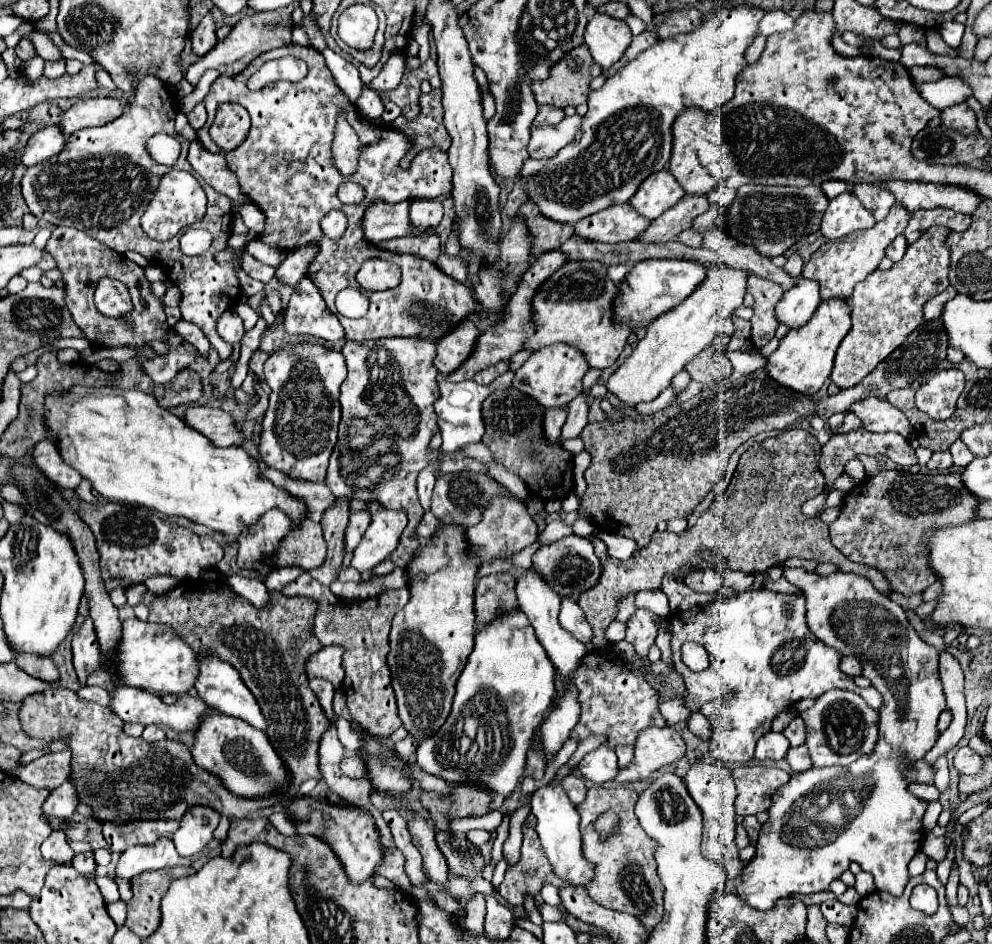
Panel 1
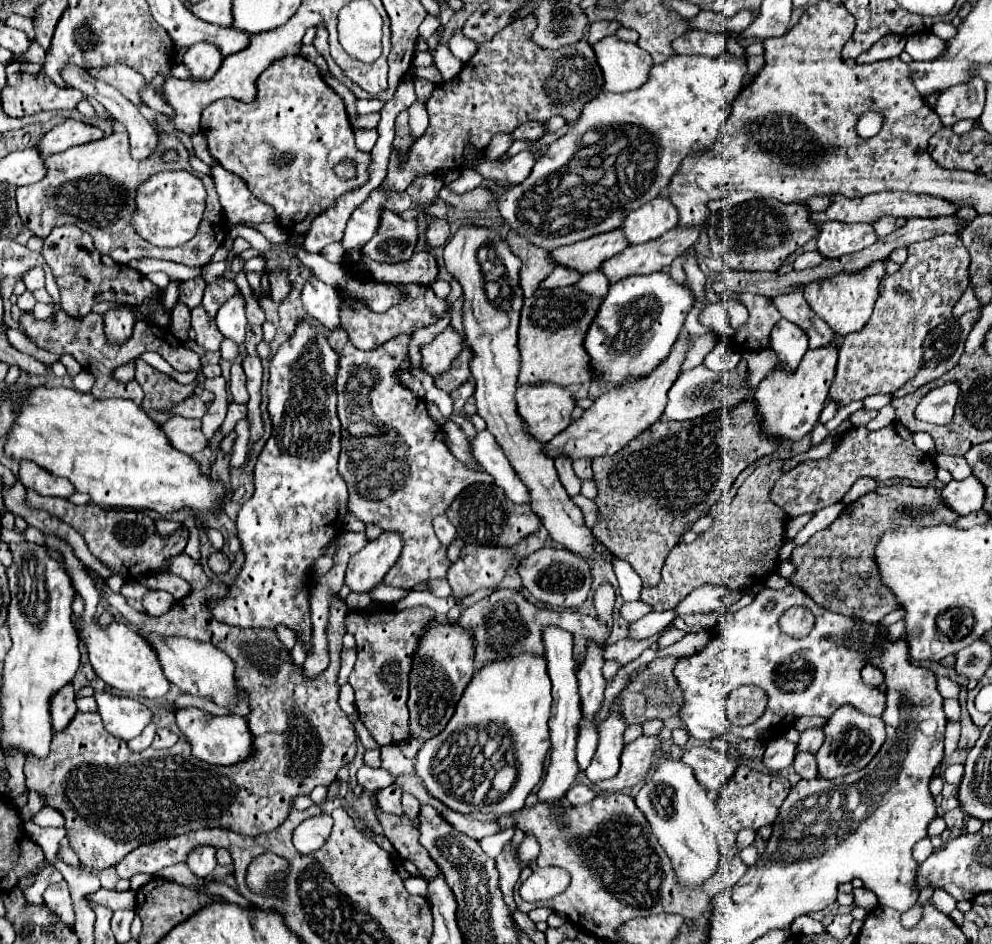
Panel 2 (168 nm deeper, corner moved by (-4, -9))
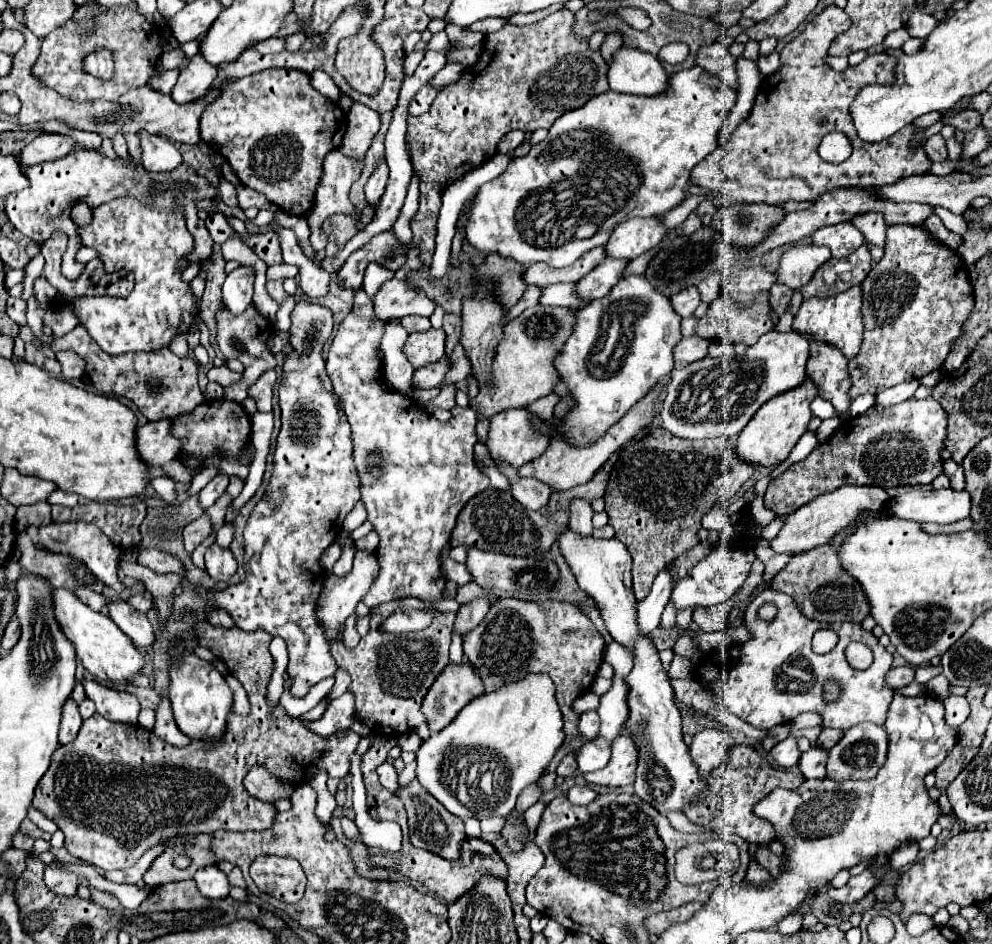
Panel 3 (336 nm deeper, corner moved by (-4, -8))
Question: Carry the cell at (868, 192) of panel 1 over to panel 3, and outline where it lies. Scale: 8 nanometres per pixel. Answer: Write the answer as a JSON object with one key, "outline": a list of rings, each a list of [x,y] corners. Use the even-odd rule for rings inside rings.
{"outline":[[[892,224],[886,232],[884,258],[870,270],[862,282],[864,290],[864,340],[858,356],[848,362],[850,372],[850,400],[860,394],[878,394],[900,382],[910,382],[938,370],[950,352],[950,342],[960,336],[962,320],[974,308],[974,296],[966,262],[956,250],[936,240],[928,230],[914,224]]]}

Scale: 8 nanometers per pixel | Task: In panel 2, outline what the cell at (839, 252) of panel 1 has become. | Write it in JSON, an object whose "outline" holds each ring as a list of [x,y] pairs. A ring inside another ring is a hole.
{"outline":[[[878,261],[870,269],[862,269],[862,273],[842,273],[830,281],[814,281],[806,285],[804,299],[810,309],[824,319],[834,333],[846,337],[848,333],[860,331],[872,313],[874,301],[878,297],[878,281],[884,277],[884,263]]]}

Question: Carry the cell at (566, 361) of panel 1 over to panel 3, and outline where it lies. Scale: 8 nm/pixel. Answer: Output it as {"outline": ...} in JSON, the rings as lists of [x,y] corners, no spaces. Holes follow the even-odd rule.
{"outline":[[[510,408],[490,418],[488,452],[494,460],[506,460],[520,468],[522,464],[538,458],[550,444],[546,432],[538,432],[532,422],[532,412],[522,408]]]}

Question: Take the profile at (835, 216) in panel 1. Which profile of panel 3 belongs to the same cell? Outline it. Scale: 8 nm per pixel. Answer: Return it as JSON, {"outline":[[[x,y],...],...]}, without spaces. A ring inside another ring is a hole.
{"outline":[[[842,222],[816,230],[812,234],[812,242],[818,246],[828,246],[832,250],[832,258],[846,258],[858,246],[862,246],[866,238],[852,222]]]}

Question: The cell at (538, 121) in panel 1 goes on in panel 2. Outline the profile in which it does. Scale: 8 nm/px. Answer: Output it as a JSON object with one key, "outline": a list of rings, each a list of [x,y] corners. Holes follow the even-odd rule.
{"outline":[[[536,121],[524,123],[516,131],[512,131],[512,139],[514,141],[520,141],[520,139],[538,139],[542,135],[544,135],[544,125],[542,123],[536,123]]]}

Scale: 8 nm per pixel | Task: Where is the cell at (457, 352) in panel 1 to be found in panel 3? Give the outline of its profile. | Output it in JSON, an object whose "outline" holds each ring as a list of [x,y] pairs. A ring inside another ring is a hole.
{"outline":[[[430,328],[428,332],[416,332],[410,334],[404,346],[404,354],[408,360],[416,366],[422,368],[426,364],[434,364],[440,358],[444,358],[444,344],[446,344],[446,332]]]}

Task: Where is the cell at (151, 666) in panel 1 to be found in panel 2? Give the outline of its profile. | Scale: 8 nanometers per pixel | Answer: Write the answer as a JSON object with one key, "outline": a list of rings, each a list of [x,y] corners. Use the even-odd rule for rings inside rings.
{"outline":[[[46,535],[46,543],[50,551],[64,551],[64,559],[66,559],[66,567],[72,573],[72,581],[74,581],[74,589],[84,597],[84,613],[80,617],[74,617],[76,629],[78,629],[78,637],[84,641],[86,651],[88,651],[88,659],[92,669],[96,671],[96,675],[108,683],[110,687],[124,691],[128,695],[140,697],[140,699],[158,699],[164,697],[166,691],[170,689],[170,681],[164,677],[162,667],[158,665],[158,657],[156,653],[150,649],[150,645],[130,627],[126,627],[124,623],[110,623],[108,627],[102,627],[96,621],[96,607],[100,601],[100,595],[92,583],[92,579],[86,575],[84,565],[74,557],[72,549],[64,545],[62,539],[54,537],[54,535]],[[76,571],[84,571],[84,573],[76,573]]]}

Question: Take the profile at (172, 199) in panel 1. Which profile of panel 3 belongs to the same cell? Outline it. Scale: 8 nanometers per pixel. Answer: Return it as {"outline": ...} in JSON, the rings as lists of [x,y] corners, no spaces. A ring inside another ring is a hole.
{"outline":[[[184,186],[180,188],[160,188],[154,190],[150,206],[142,206],[142,202],[134,196],[120,196],[118,200],[110,200],[94,210],[94,220],[86,228],[78,228],[78,234],[82,238],[84,246],[94,248],[100,252],[100,258],[108,270],[120,270],[126,268],[136,276],[136,288],[128,298],[78,298],[74,302],[66,302],[60,294],[56,300],[72,306],[78,314],[80,324],[86,326],[90,336],[100,344],[100,348],[108,354],[126,354],[126,352],[138,352],[138,350],[158,350],[162,346],[168,346],[170,340],[186,332],[194,320],[196,312],[196,300],[190,292],[190,286],[180,280],[180,274],[176,274],[176,264],[186,258],[186,254],[192,252],[194,240],[192,234],[186,228],[186,220],[178,202],[178,196],[184,196]]]}

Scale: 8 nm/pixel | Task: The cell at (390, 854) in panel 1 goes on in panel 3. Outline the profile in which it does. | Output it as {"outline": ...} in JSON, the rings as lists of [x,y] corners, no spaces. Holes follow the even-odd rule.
{"outline":[[[416,760],[410,764],[406,764],[404,770],[399,773],[399,784],[401,786],[408,786],[410,782],[416,778]]]}

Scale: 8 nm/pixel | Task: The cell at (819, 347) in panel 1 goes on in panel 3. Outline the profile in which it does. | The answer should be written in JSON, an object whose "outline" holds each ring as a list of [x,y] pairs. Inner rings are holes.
{"outline":[[[806,376],[806,380],[798,388],[792,388],[790,392],[784,392],[782,396],[774,396],[774,400],[768,400],[766,404],[762,404],[762,408],[758,408],[750,424],[746,424],[746,428],[734,440],[736,454],[742,460],[750,460],[762,466],[772,466],[776,462],[786,460],[792,448],[796,446],[796,442],[800,440],[800,436],[808,428],[808,422],[812,418],[810,404],[816,396],[818,396],[818,388],[814,388],[812,380]]]}

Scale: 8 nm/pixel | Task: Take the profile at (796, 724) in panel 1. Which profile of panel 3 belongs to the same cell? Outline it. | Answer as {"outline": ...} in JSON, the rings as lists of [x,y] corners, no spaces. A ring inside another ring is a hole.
{"outline":[[[822,728],[818,740],[814,744],[818,744],[824,750],[830,750],[838,740],[842,738],[842,730],[832,730],[832,728]]]}

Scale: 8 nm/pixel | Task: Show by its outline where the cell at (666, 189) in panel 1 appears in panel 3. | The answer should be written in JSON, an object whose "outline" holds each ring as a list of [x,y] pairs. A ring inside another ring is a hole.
{"outline":[[[634,216],[618,224],[606,244],[606,254],[612,258],[632,260],[654,248],[666,236],[666,226],[660,216]]]}

